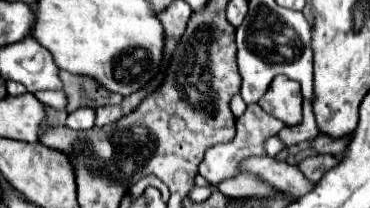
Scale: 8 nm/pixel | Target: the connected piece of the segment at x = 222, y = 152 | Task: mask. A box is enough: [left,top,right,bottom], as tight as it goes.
[200,105,284,183]

